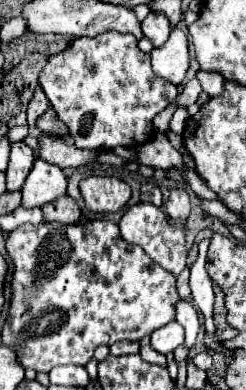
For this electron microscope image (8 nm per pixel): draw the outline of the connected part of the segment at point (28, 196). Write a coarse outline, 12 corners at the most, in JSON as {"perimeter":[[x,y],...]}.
{"perimeter":[[35,161],[23,183],[23,207],[43,207],[65,195],[67,177]]}

